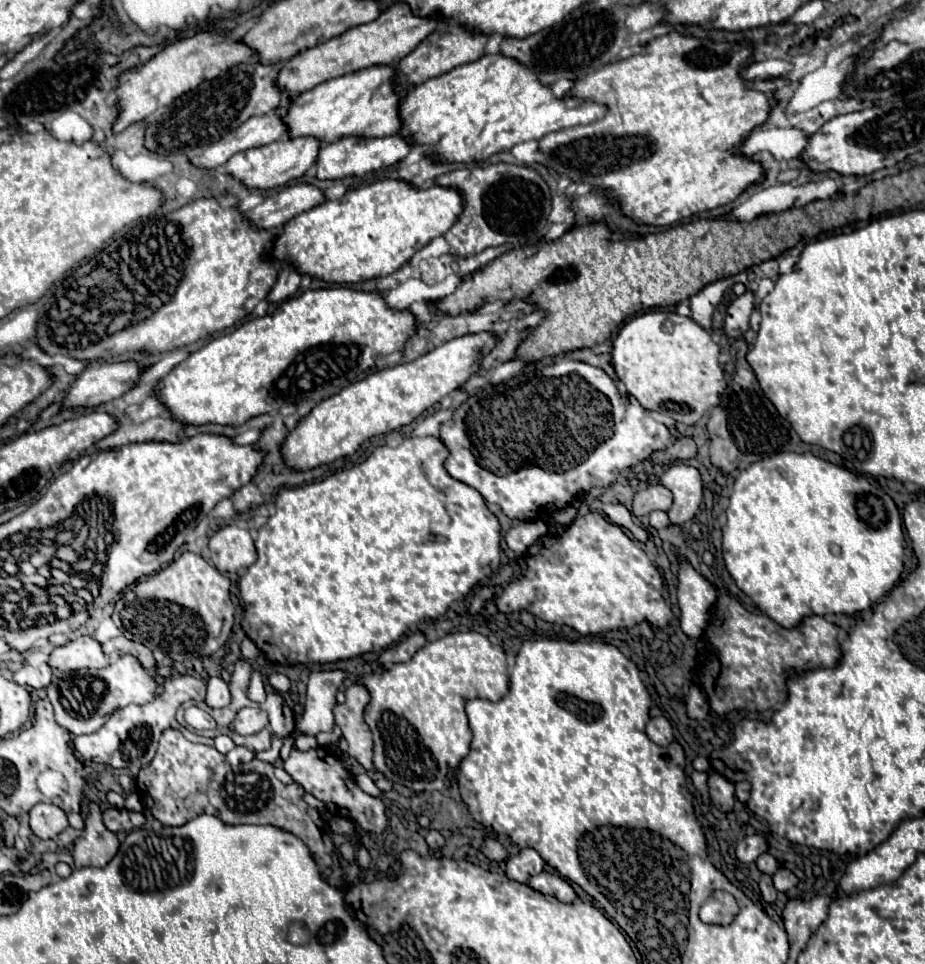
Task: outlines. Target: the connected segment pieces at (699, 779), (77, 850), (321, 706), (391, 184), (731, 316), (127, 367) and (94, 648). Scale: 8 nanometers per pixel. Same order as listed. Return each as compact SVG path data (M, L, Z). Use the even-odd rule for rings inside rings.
M709 769L706 772L694 771L691 775L693 784L696 786L697 790L700 792L702 799L703 799L704 803L706 803L706 804L710 803L708 787L705 786L705 785L707 785L708 773L710 771L711 771L711 769Z
M88 801L86 803L86 827L80 839L74 843L74 865L76 869L80 867L106 867L112 857L118 853L120 841L116 833L112 833L104 821L102 821L102 811L98 803Z
M344 671L310 673L304 715L296 725L298 733L316 735L320 731L332 731L332 727L334 727L332 707L336 705L336 691L342 685L344 677L346 677Z
M380 179L370 185L350 189L340 199L324 201L322 205L288 221L284 231L276 235L272 257L286 263L294 263L298 271L310 273L312 277L316 275L324 281L360 283L364 279L384 277L400 269L426 243L444 235L460 219L462 211L464 211L464 197L460 189L440 187L440 185L420 189L404 179Z
M746 291L736 301L732 301L732 305L728 307L726 319L724 319L724 333L732 339L742 337L742 333L750 325L752 309L754 309L754 295L750 291Z
M138 361L90 363L64 397L66 407L96 407L128 393L144 373Z
M78 637L62 647L54 647L48 665L58 671L100 669L108 665L108 657L102 653L98 641L92 637Z

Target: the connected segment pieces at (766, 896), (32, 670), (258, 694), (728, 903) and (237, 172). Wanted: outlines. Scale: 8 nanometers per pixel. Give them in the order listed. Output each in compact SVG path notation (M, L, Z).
M762 875L760 877L760 893L762 893L762 899L766 903L774 903L776 901L776 889L772 885L772 877L770 875Z
M42 663L38 667L24 665L22 669L18 669L12 675L12 681L18 683L18 685L22 685L22 687L28 687L28 689L44 689L44 687L48 687L50 677L52 677L50 667L46 663Z
M258 671L252 673L252 679L250 679L250 685L248 685L248 699L250 701L256 701L256 703L264 702L266 699L266 689L264 689L264 681L260 677Z
M714 891L710 899L700 907L700 919L714 925L730 925L738 915L736 899L726 891Z
M288 137L274 141L270 145L254 147L248 151L236 153L228 163L226 163L226 173L232 177L240 179L246 187L254 189L272 189L272 187L282 187L292 179L302 177L312 165L316 165L318 153L320 153L322 141L316 137Z

